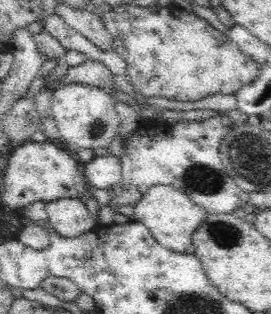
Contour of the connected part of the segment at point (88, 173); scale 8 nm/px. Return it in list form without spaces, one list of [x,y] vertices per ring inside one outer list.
[[[109,153],[95,156],[89,163],[82,164],[82,172],[89,187],[108,189],[121,179],[122,167],[119,157]]]

